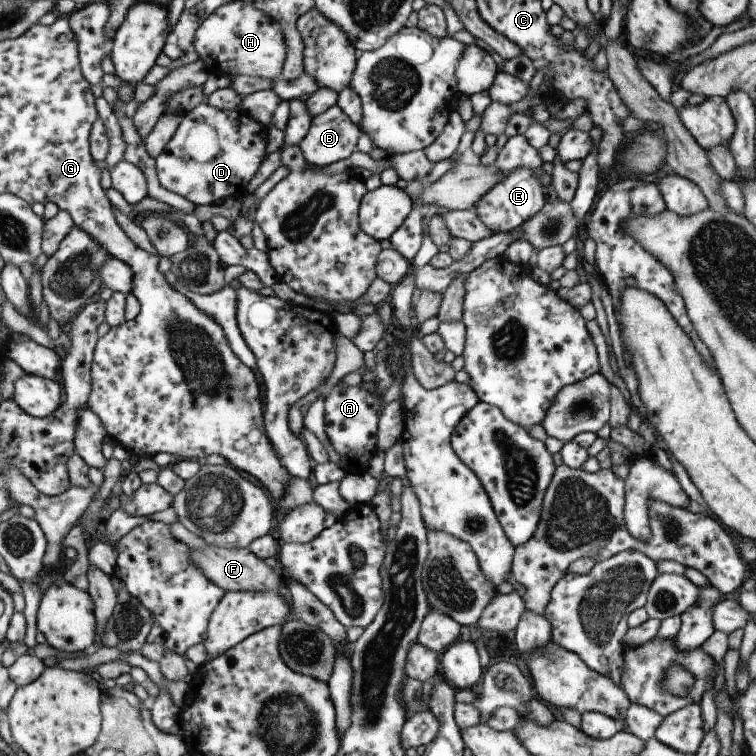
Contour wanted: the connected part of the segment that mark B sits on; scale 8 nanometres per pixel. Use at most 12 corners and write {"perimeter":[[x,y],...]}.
{"perimeter":[[338,105],[313,117],[299,147],[330,166],[356,151],[360,127]]}

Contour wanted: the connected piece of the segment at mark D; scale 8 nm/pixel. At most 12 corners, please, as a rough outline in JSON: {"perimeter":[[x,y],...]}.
{"perimeter":[[204,100],[156,156],[196,206],[243,198],[267,128]]}

